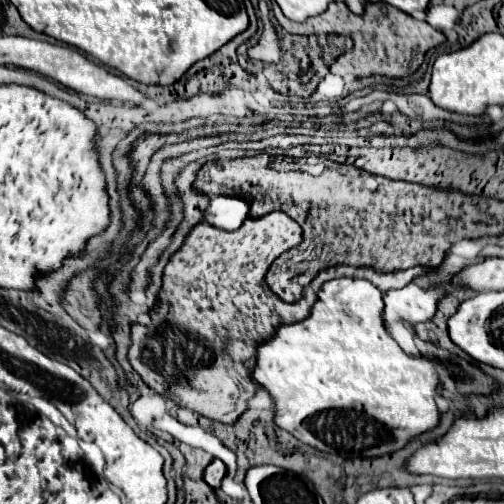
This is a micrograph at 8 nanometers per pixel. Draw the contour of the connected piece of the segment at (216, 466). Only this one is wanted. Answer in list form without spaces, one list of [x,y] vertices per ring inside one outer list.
[[[214,459],[214,461],[206,467],[206,471],[204,471],[204,481],[206,481],[212,489],[218,489],[222,477],[226,475],[224,471],[226,471],[226,469],[224,469],[224,463],[218,461],[218,459]]]

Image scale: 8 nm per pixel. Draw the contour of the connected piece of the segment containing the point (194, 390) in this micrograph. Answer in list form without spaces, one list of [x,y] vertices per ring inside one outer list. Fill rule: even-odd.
[[[282,211],[268,213],[262,219],[248,217],[242,223],[242,227],[236,231],[216,229],[208,223],[194,225],[192,231],[186,235],[182,247],[170,257],[168,265],[164,267],[164,291],[160,291],[160,303],[156,303],[156,307],[152,309],[152,313],[160,317],[162,335],[146,335],[146,345],[130,345],[130,349],[128,349],[128,361],[134,367],[134,371],[142,377],[142,381],[150,389],[154,389],[156,393],[176,401],[180,407],[192,409],[212,421],[234,423],[240,417],[240,413],[244,413],[246,399],[250,399],[258,391],[258,385],[250,379],[252,367],[256,363],[256,345],[260,341],[272,337],[276,327],[280,327],[284,323],[296,323],[296,321],[306,319],[310,315],[314,301],[316,301],[316,293],[320,291],[320,287],[326,281],[338,279],[338,277],[360,277],[360,279],[368,279],[374,285],[378,285],[380,291],[388,291],[388,289],[400,289],[400,287],[408,285],[416,275],[422,275],[428,271],[426,267],[414,267],[414,269],[404,269],[404,271],[380,273],[370,267],[334,265],[326,271],[320,271],[320,275],[316,279],[312,279],[312,283],[304,289],[304,297],[300,301],[284,303],[280,297],[276,297],[266,287],[264,275],[266,275],[270,263],[280,253],[284,253],[290,247],[296,247],[300,241],[302,241],[302,227]],[[164,319],[180,319],[180,323],[176,323],[176,327],[188,327],[188,331],[196,331],[196,335],[200,335],[200,339],[204,339],[204,343],[208,343],[208,351],[212,351],[212,363],[208,363],[208,367],[192,367],[192,351],[180,351],[180,347],[168,347],[168,343],[164,343],[164,327],[168,327],[168,323],[164,323]],[[222,329],[228,335],[224,349],[222,349]]]

